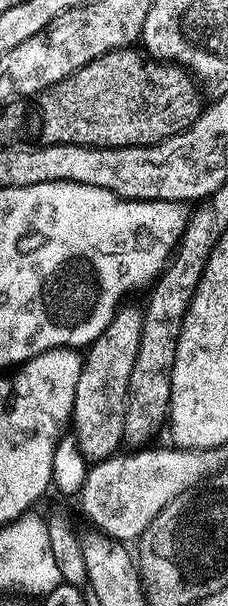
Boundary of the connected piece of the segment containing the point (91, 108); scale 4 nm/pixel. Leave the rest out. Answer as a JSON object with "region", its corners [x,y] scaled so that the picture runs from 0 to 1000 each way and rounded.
{"region":[[[596,76],[504,79],[294,125],[246,140],[237,155],[171,160],[175,213],[158,224],[175,231],[162,233],[180,239],[338,238],[364,244],[627,244],[636,238],[697,238],[816,216],[877,193],[904,177],[877,152],[882,140],[829,114],[746,99],[689,99]]]}

